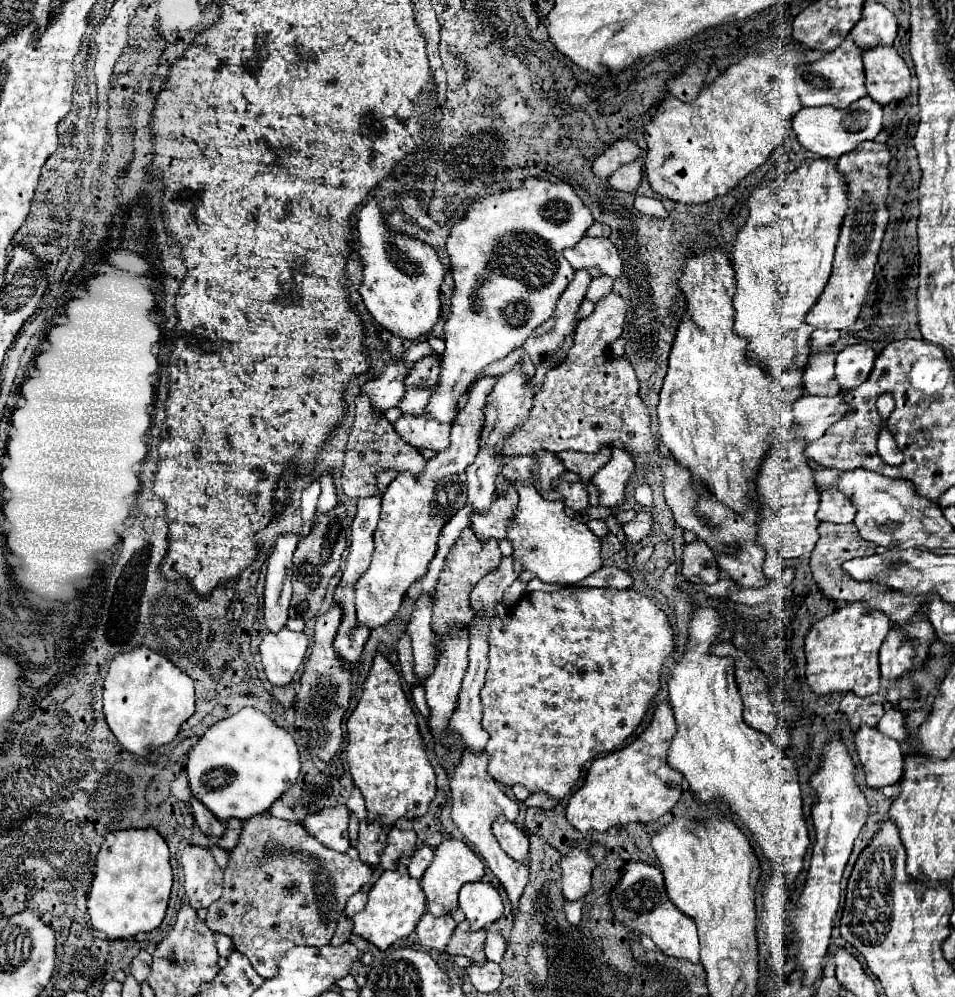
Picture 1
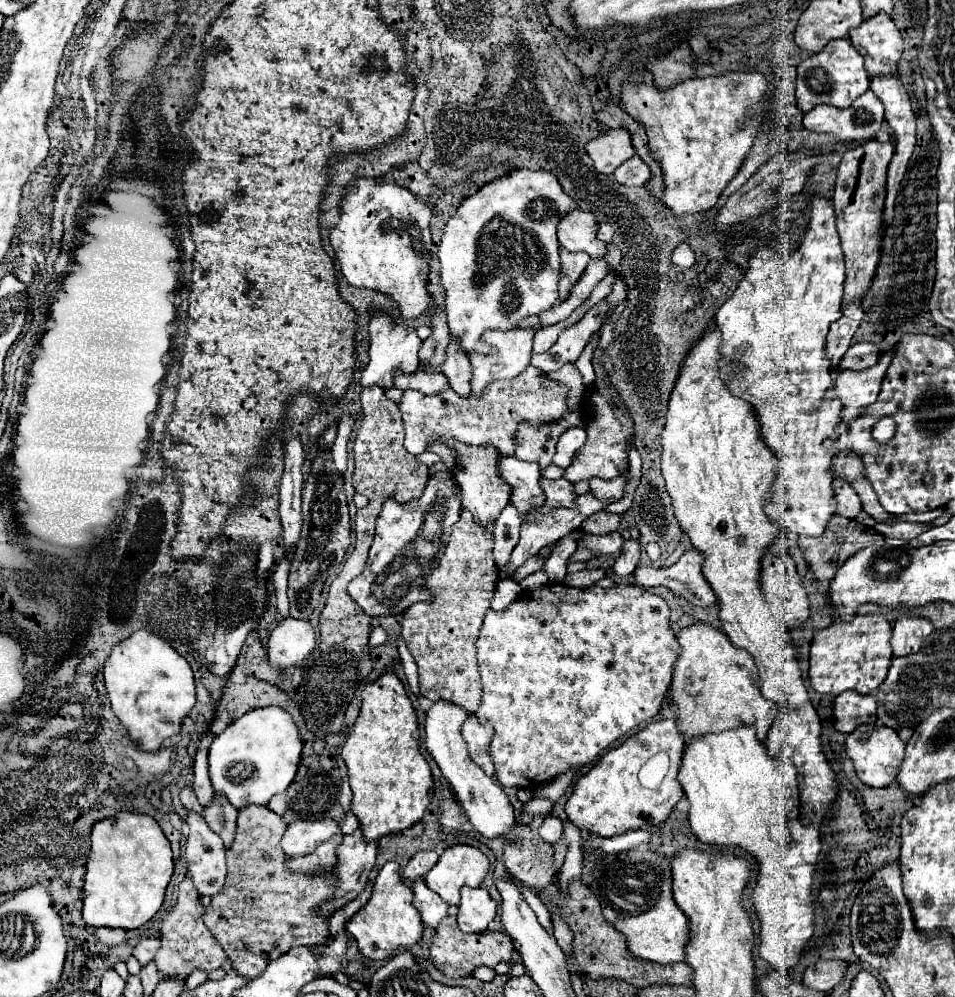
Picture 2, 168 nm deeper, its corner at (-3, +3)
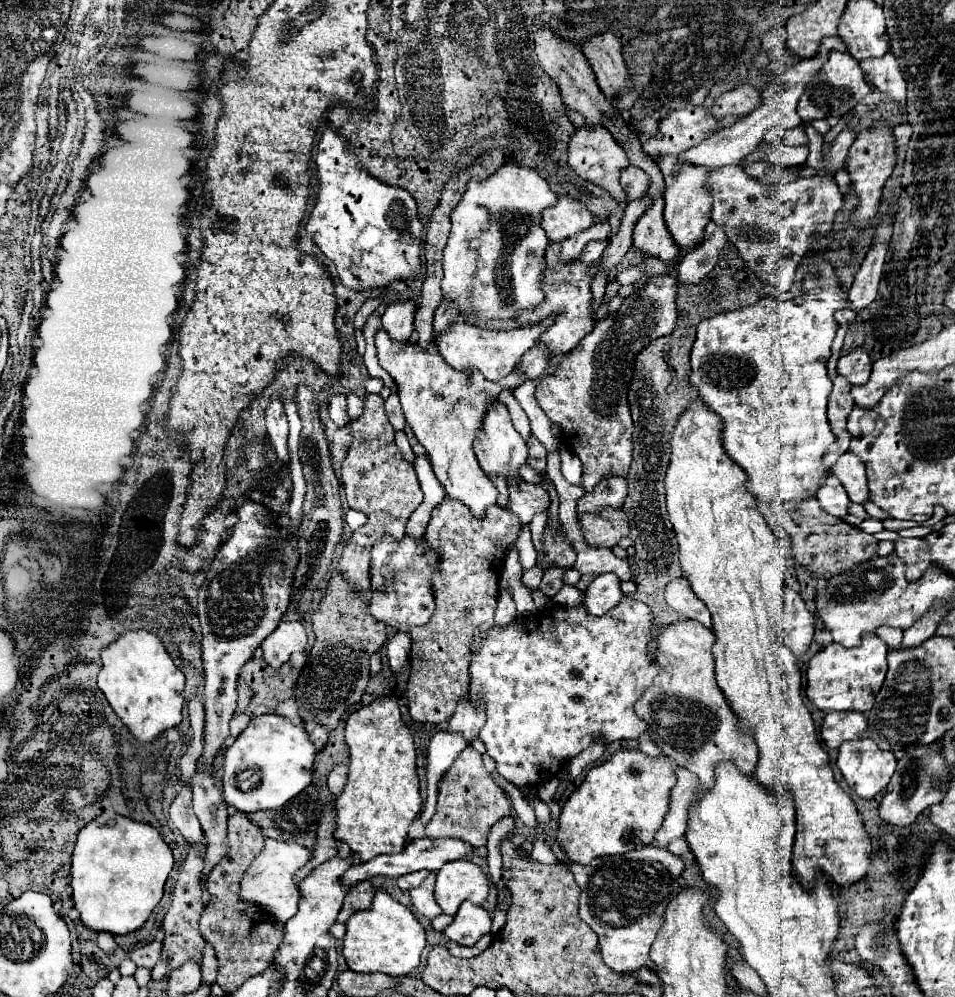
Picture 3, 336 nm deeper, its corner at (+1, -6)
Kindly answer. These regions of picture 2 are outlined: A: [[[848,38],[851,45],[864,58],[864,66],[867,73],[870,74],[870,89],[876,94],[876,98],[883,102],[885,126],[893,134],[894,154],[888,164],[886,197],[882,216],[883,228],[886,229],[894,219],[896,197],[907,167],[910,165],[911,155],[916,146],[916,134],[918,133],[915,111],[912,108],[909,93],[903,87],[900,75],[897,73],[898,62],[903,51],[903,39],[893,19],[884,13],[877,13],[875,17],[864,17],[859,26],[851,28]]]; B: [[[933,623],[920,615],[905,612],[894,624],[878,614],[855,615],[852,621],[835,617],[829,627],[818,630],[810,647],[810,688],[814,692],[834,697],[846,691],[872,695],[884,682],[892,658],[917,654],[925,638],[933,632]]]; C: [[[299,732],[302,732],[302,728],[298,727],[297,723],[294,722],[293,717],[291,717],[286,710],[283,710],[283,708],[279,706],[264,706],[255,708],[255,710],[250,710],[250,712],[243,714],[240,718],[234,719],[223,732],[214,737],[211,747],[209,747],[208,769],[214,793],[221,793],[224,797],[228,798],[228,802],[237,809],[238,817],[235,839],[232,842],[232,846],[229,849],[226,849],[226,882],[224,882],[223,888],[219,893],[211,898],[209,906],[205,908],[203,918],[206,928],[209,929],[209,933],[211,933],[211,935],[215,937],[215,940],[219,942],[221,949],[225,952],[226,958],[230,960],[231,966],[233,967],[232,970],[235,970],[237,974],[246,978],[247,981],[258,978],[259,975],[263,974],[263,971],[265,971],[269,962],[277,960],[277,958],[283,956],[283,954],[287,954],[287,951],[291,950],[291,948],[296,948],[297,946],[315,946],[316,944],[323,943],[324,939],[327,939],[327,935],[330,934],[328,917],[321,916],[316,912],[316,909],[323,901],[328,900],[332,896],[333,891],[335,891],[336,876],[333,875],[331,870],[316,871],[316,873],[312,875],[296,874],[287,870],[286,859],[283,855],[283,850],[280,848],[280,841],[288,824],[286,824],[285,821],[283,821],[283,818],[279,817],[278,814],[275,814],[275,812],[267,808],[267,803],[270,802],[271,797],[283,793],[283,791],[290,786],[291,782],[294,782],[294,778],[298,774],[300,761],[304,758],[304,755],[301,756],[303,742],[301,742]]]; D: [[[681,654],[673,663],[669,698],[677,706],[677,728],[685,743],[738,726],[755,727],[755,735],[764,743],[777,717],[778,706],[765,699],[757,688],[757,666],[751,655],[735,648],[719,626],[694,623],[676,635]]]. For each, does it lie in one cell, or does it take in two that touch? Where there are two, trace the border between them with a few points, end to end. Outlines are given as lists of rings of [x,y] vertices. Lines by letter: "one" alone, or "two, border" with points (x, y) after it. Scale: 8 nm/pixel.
A: two, border (896, 72), (875, 73), (870, 77)
B: two, border (893, 624), (889, 641), (891, 654), (894, 657)
C: two, border (266, 805), (247, 804), (238, 811)
D: one

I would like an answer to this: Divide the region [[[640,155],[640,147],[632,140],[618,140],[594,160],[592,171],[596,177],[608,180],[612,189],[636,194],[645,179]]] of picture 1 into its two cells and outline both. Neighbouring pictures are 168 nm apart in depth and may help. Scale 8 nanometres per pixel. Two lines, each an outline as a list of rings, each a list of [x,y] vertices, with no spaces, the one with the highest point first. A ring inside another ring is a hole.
[[[629,139],[615,141],[604,153],[601,153],[593,162],[592,171],[596,177],[607,180],[612,173],[623,165],[640,158],[641,149]]]
[[[639,158],[617,169],[607,180],[616,191],[636,194],[641,188],[643,179],[645,179],[644,163]]]

